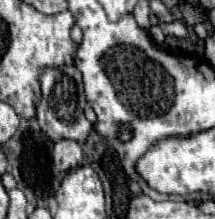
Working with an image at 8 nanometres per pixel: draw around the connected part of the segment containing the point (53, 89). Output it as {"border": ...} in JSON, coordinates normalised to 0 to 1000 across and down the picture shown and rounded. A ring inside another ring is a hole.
{"border":[[[302,297],[274,315],[219,315],[191,342],[191,470],[172,479],[172,553],[191,598],[219,616],[219,635],[237,653],[265,653],[284,635],[330,635],[358,653],[386,653],[423,598],[423,562],[395,543],[395,416],[386,416],[386,379],[377,379],[377,333],[358,324],[358,306],[340,297]]]}

